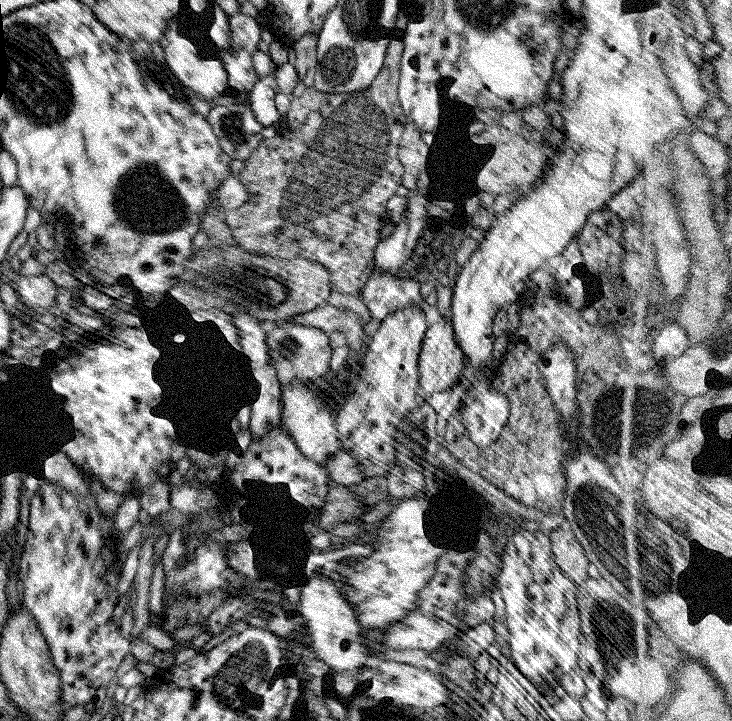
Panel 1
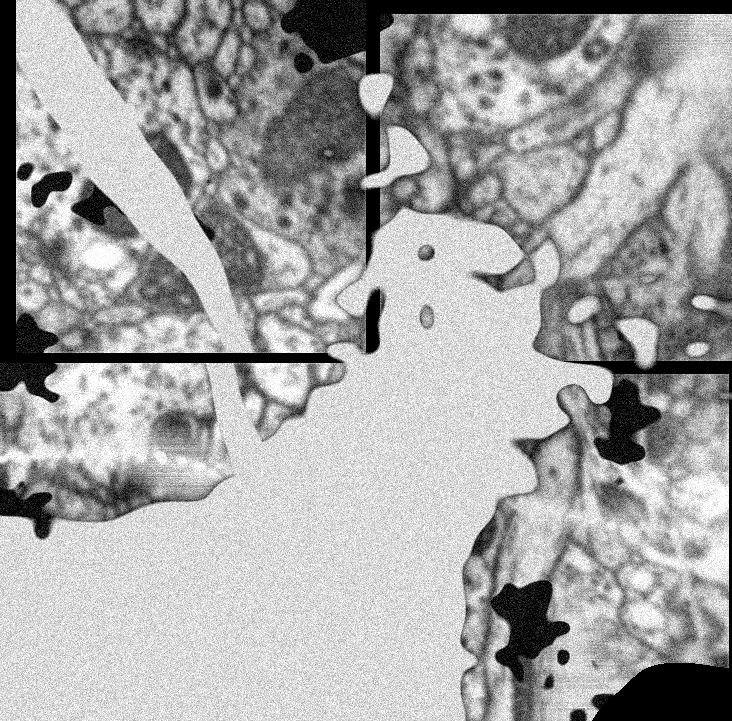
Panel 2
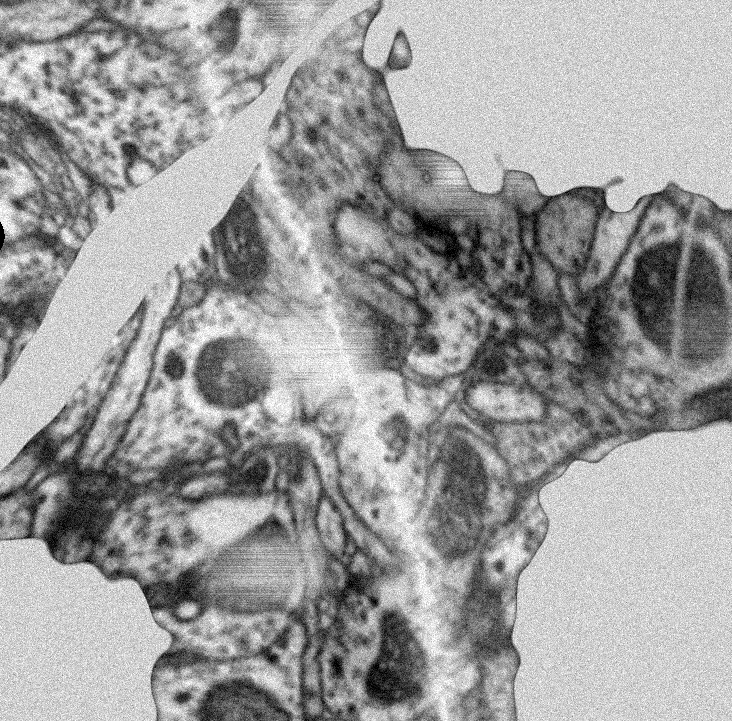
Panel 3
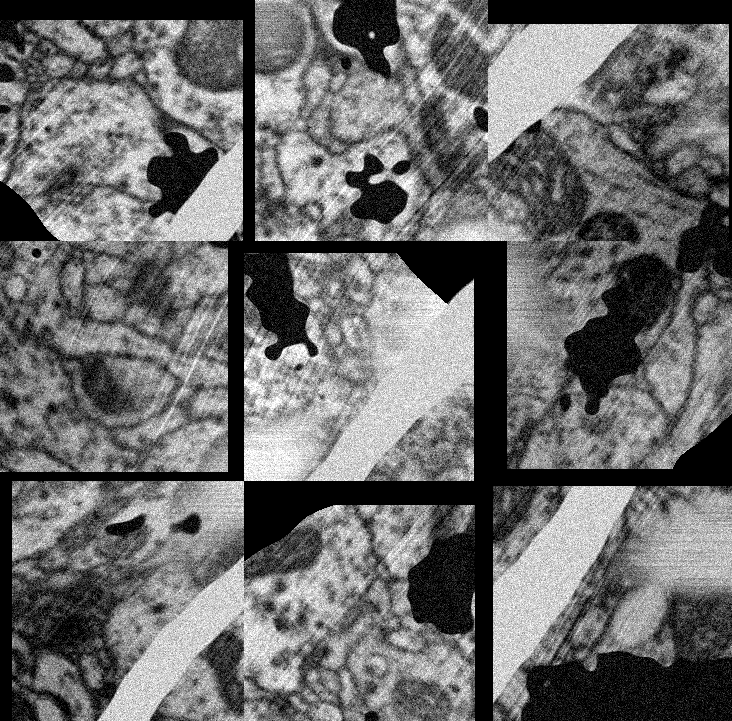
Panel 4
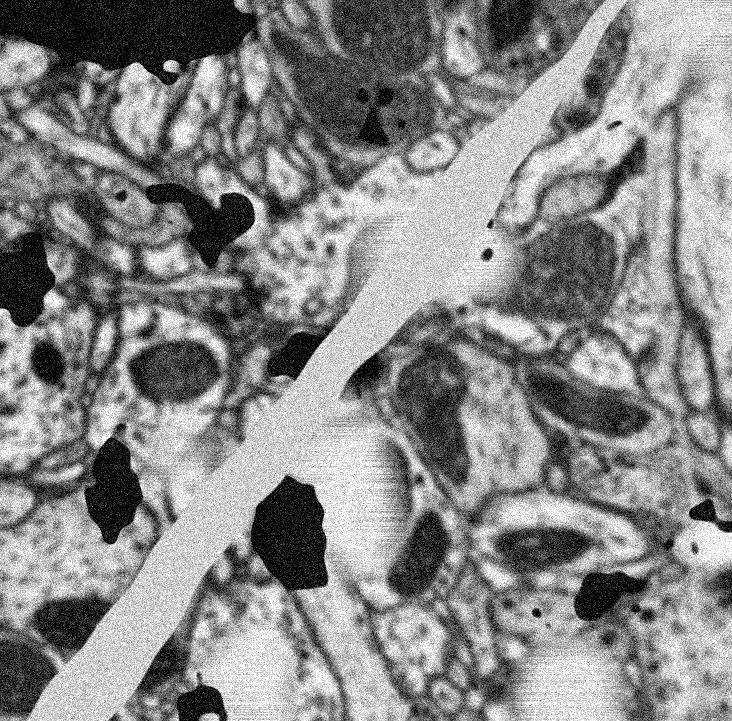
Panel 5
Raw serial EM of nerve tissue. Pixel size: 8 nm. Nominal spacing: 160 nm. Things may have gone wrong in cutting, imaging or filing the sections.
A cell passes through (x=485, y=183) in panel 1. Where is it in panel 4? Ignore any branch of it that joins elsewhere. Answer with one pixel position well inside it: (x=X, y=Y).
(x=369, y=104)

